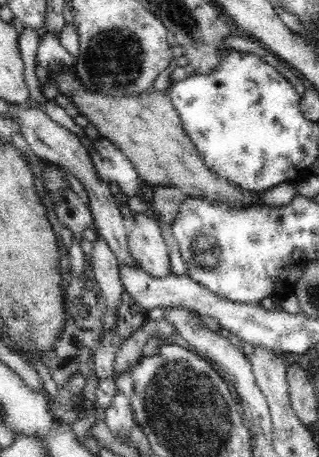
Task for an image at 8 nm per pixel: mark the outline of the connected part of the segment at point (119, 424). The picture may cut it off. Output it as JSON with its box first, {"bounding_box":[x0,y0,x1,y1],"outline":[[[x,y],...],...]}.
{"bounding_box":[104,389,135,441],"outline":[[[116,389],[111,405],[105,410],[104,422],[116,437],[122,441],[130,440],[130,429],[135,423],[133,420],[130,399],[120,389]]]}

